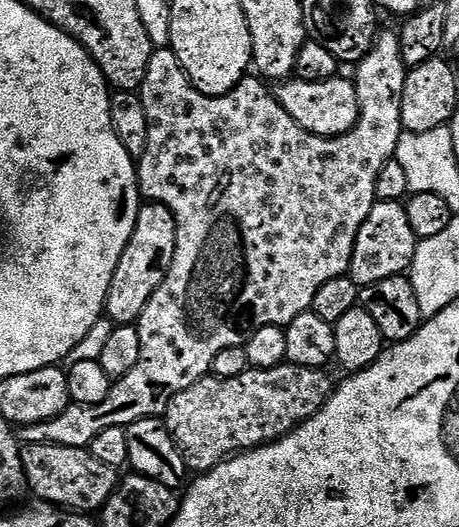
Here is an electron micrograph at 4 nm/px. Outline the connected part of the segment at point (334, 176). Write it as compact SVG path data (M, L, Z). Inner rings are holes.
M383 28L379 32L370 54L363 61L357 62L358 76L356 84L358 87L358 98L360 99L360 115L356 127L339 137L317 137L304 127L300 127L280 107L280 103L274 98L271 86L261 76L247 75L242 78L241 83L232 91L228 91L219 97L209 97L200 92L186 77L182 66L178 64L174 50L167 47L155 49L148 59L148 71L144 75L144 83L140 90L140 96L144 103L144 115L148 115L148 143L144 147L144 155L137 158L136 168L138 170L138 188L141 196L147 202L158 201L167 205L176 219L176 255L172 259L172 267L160 283L160 287L148 299L148 307L137 319L138 334L140 335L140 363L128 371L128 375L117 378L110 386L108 399L104 403L95 405L76 405L71 403L56 419L48 419L44 423L32 423L21 430L20 437L26 445L59 445L60 447L76 447L85 449L108 427L120 427L131 425L145 417L162 417L165 414L168 403L180 391L188 391L192 383L207 376L212 367L212 359L220 355L228 347L237 345L245 346L246 340L260 327L269 325L290 325L292 319L296 319L301 313L311 312L316 291L328 283L328 279L336 279L349 274L350 260L354 254L356 235L368 219L376 200L376 175L380 175L380 167L391 160L398 152L398 141L404 132L402 127L402 96L404 95L404 83L408 72L404 59L402 58L402 38L397 32Z

